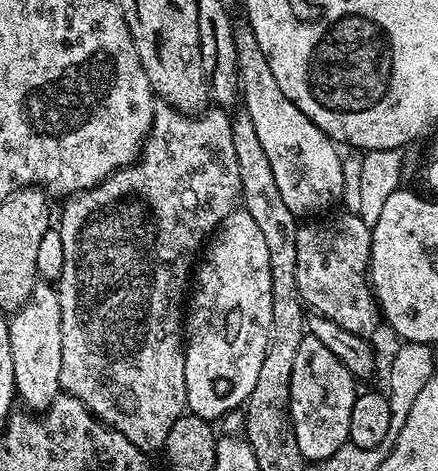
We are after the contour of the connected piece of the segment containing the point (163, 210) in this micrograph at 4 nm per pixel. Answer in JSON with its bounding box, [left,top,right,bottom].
[58,103,242,455]

